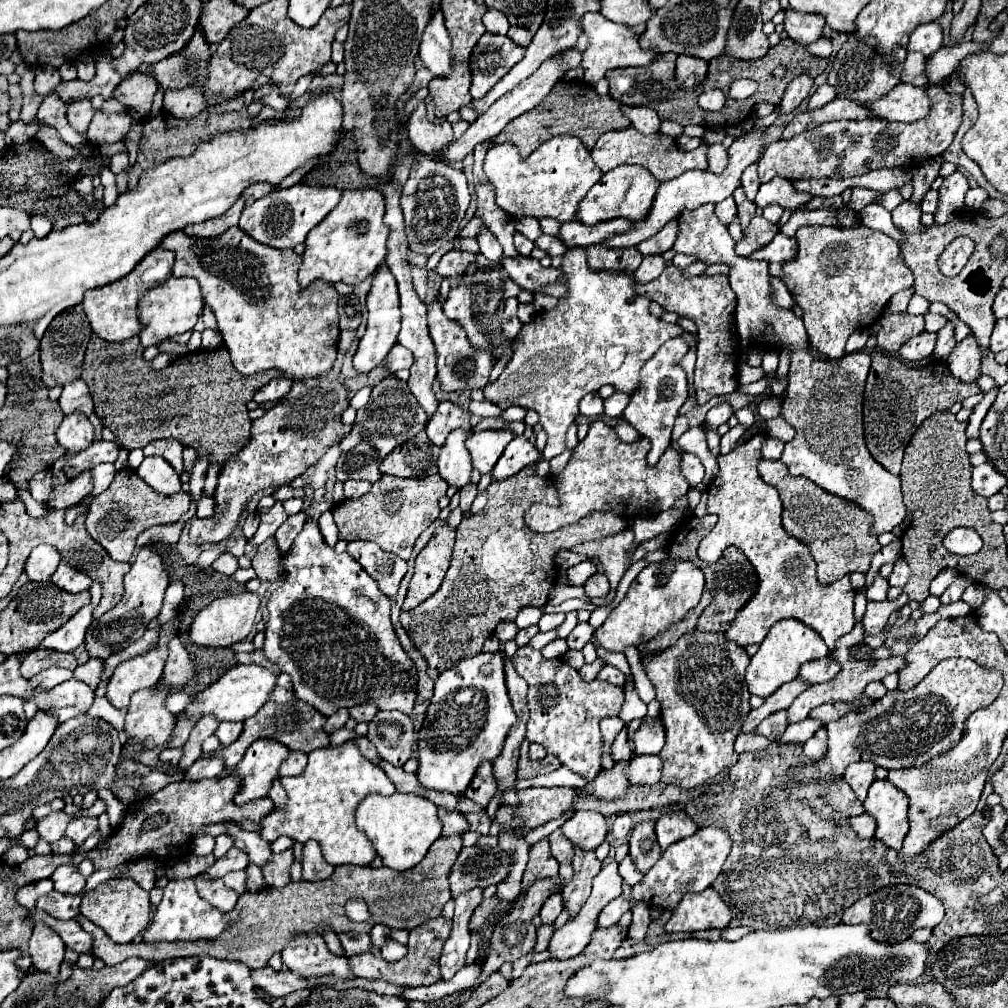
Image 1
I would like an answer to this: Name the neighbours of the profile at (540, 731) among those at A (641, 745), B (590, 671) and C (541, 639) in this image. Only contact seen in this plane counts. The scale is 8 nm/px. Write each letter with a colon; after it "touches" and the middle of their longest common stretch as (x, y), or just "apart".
A: apart
B: touches (584, 678)
C: touches (533, 647)

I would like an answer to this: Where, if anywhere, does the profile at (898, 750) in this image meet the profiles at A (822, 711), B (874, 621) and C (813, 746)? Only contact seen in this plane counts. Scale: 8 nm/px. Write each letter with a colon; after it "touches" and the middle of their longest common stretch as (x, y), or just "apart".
A: touches (832, 720)
B: apart
C: touches (826, 746)

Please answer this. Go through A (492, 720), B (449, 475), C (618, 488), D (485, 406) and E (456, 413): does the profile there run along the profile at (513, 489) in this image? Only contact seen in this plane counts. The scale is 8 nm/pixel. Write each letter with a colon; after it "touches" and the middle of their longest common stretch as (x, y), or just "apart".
A: touches (458, 662)
B: apart
C: touches (559, 505)
D: apart
E: apart

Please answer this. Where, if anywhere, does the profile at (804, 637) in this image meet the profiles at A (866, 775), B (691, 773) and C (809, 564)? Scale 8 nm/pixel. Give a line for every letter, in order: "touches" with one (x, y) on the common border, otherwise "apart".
A: apart
B: touches (744, 676)
C: touches (801, 622)

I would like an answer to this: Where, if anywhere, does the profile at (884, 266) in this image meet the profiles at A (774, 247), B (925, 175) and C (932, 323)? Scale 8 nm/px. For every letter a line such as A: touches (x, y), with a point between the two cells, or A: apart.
A: touches (796, 251)
B: apart
C: apart

